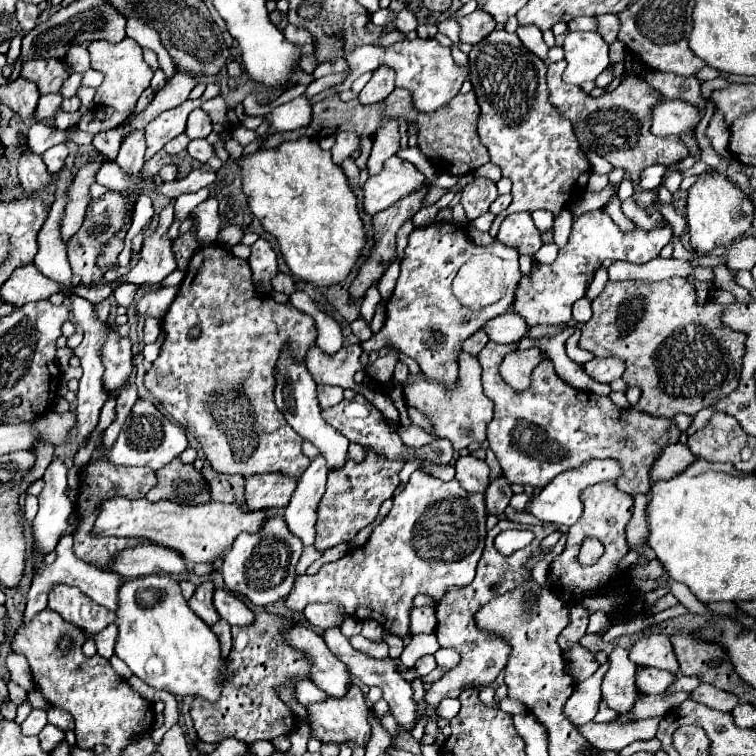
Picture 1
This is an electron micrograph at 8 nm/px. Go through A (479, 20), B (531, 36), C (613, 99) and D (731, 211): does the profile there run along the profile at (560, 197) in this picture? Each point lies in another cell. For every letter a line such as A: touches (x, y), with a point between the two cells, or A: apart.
A: touches (483, 38)
B: touches (528, 49)
C: touches (560, 111)
D: apart

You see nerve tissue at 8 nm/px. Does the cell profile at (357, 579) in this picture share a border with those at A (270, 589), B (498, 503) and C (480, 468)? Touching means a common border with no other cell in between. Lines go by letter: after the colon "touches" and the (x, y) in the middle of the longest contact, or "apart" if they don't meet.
A: touches (292, 588)
B: touches (485, 503)
C: touches (467, 490)

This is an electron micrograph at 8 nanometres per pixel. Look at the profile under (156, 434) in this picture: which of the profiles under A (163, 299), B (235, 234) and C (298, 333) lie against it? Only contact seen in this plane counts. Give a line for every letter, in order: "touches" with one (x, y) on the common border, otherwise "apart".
A: apart
B: apart
C: touches (178, 424)

